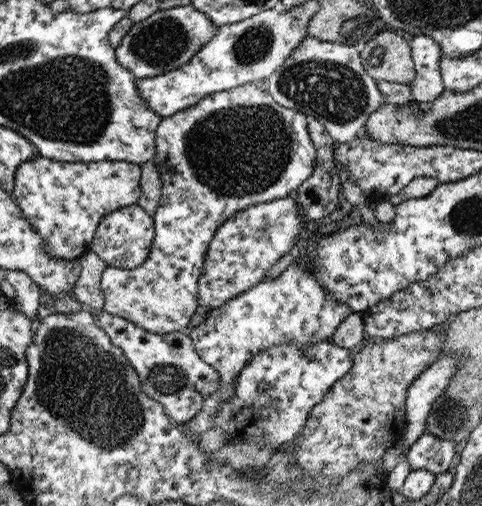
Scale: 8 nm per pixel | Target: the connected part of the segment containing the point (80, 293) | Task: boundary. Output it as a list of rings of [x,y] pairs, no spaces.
[[[92,250],[83,254],[79,260],[82,269],[71,295],[77,301],[88,304],[101,312],[105,299],[100,287],[100,280],[101,273],[103,273],[107,264]]]

